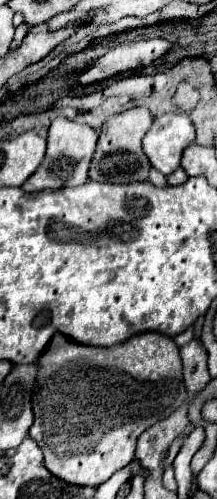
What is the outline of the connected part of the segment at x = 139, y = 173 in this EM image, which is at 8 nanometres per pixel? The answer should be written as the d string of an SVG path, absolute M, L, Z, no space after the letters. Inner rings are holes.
M131 108L121 114L115 114L105 120L101 134L99 134L99 144L91 162L89 170L89 180L95 182L113 182L113 184L131 184L131 182L145 182L149 178L151 162L147 160L141 140L145 132L153 124L153 114L147 108Z

